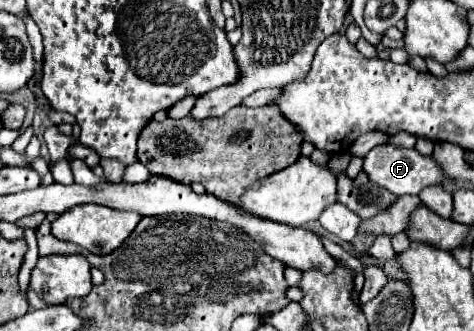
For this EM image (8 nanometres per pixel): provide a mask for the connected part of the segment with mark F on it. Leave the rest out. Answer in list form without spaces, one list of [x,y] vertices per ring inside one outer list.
[[[391,143],[371,149],[369,155],[365,157],[363,171],[367,173],[371,183],[387,189],[389,193],[395,193],[397,197],[399,195],[417,195],[427,185],[435,185],[435,183],[445,185],[445,179],[443,179],[439,167],[435,165],[433,157],[423,157],[415,149],[399,149]]]

